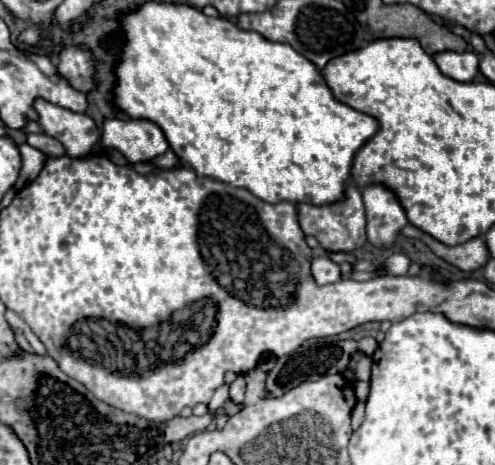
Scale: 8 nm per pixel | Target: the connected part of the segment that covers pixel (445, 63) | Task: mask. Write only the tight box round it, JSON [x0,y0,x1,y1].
[434,50,478,82]

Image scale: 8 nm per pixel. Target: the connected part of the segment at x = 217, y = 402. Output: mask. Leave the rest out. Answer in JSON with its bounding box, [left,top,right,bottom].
[208,384,228,410]

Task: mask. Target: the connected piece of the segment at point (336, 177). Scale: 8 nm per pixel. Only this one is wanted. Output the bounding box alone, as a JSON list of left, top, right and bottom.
[102,2,378,206]

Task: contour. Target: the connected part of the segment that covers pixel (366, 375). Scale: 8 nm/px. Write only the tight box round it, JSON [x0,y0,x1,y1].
[344,356,372,380]

